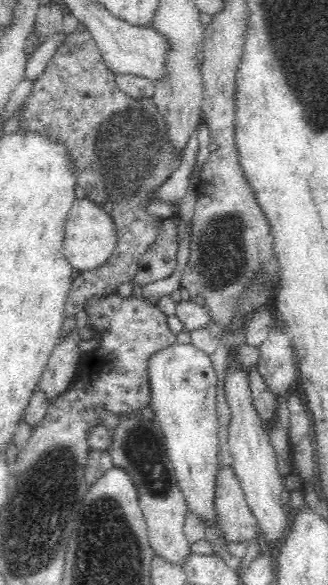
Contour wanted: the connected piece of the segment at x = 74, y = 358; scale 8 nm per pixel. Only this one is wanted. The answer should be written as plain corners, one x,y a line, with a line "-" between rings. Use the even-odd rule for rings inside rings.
84,309
79,310
75,317
76,328
69,335
61,338
59,345
53,348
46,370
38,383
39,390
43,392
43,396
50,402
67,389
67,385
71,383
79,361
81,352
78,345
81,341
79,327
87,326
89,320
87,320

